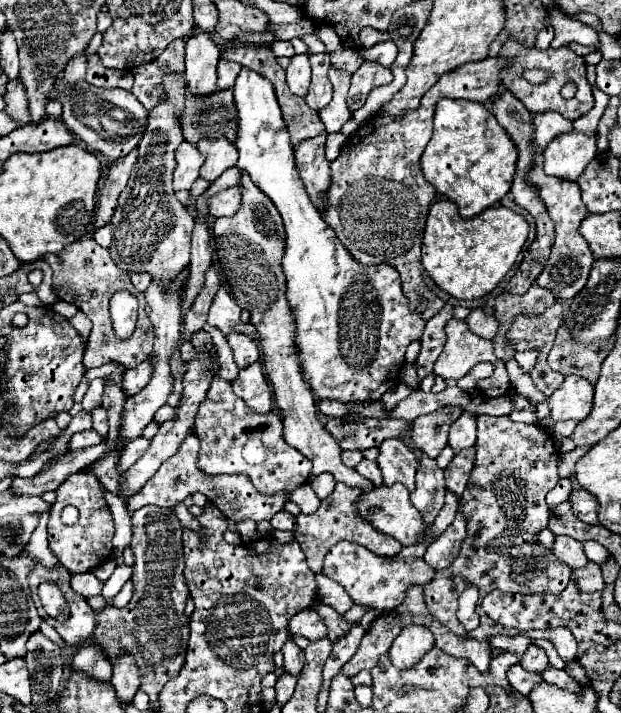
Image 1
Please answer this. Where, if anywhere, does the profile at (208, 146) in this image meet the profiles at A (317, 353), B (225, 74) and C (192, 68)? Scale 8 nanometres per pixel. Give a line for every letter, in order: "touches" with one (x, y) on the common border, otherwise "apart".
A: touches (238, 151)
B: apart
C: apart

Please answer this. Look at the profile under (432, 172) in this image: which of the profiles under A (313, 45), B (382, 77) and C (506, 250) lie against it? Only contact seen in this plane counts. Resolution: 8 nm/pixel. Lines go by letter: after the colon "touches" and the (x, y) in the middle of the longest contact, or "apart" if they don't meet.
A: apart
B: apart
C: touches (474, 215)

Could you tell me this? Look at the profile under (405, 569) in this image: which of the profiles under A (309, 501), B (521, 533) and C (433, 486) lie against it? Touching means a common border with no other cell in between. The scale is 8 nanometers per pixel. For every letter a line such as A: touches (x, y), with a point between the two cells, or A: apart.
A: apart
B: touches (430, 579)
C: apart

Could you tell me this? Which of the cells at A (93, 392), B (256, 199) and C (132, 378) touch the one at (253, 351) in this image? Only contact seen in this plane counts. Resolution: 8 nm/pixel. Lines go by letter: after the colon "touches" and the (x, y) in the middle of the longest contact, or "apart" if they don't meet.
A: apart
B: touches (258, 346)
C: apart

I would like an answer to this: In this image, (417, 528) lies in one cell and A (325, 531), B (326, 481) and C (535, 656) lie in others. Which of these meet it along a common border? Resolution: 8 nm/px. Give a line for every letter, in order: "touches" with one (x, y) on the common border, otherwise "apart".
A: touches (373, 525)
B: apart
C: apart

